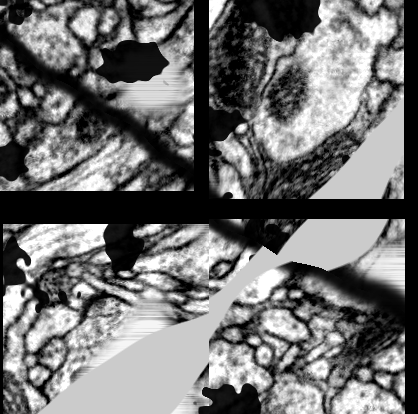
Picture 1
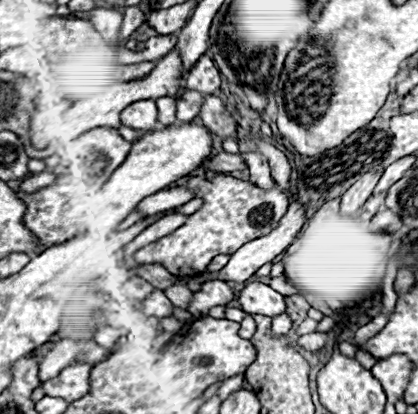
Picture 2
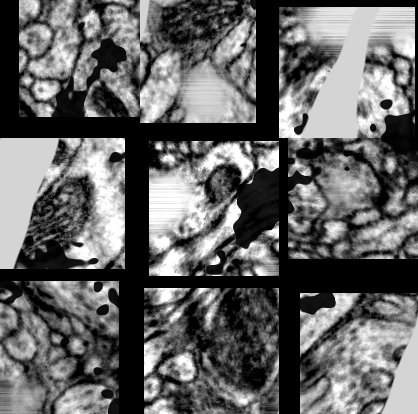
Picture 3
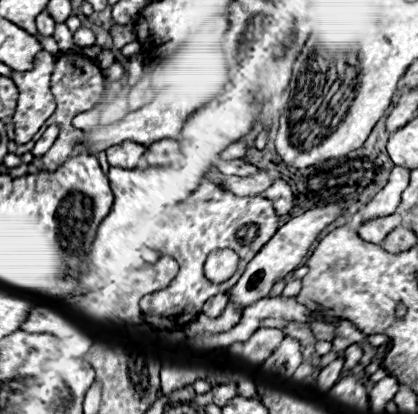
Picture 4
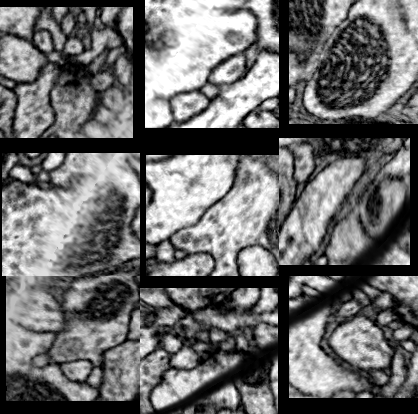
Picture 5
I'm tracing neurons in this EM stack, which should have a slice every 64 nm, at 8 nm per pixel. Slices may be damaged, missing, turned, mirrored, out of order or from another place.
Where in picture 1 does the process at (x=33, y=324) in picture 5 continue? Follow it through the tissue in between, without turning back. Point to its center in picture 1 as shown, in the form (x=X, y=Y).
(x=56, y=321)

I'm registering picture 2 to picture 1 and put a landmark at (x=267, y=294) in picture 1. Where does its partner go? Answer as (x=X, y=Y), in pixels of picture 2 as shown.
(x=251, y=273)

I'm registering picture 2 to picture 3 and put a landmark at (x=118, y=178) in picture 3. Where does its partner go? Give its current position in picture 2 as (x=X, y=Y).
(x=376, y=29)

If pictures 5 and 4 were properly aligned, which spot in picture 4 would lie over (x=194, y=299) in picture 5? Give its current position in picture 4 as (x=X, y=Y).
(x=164, y=320)

